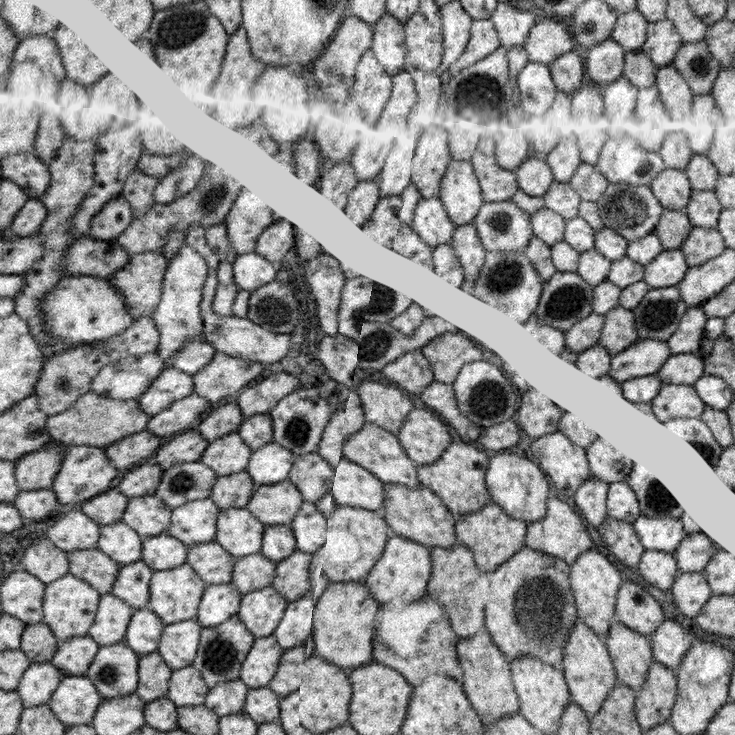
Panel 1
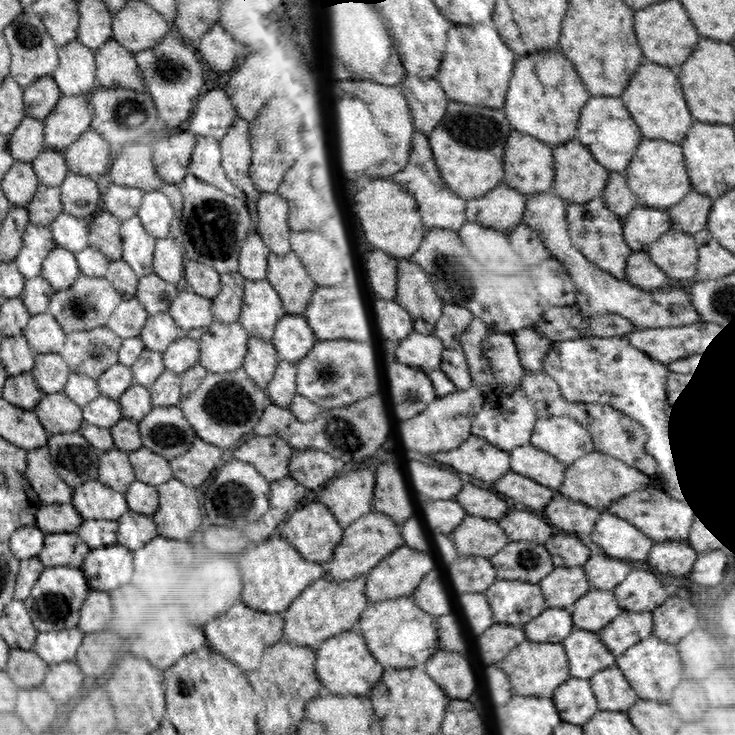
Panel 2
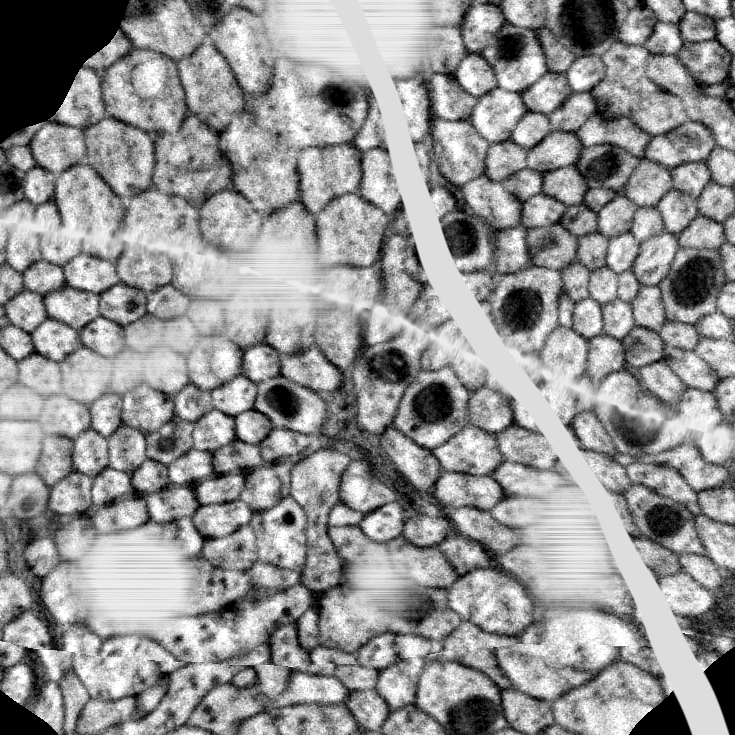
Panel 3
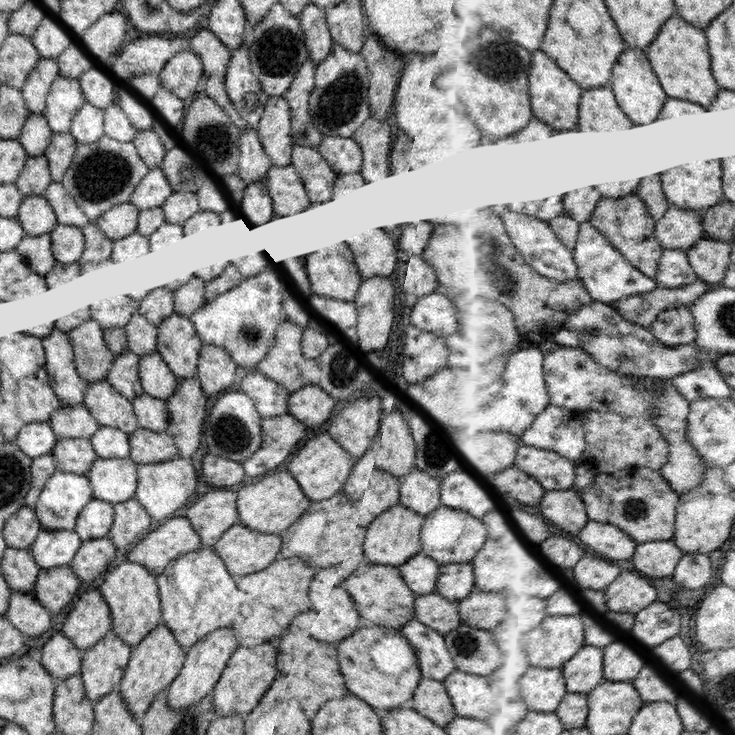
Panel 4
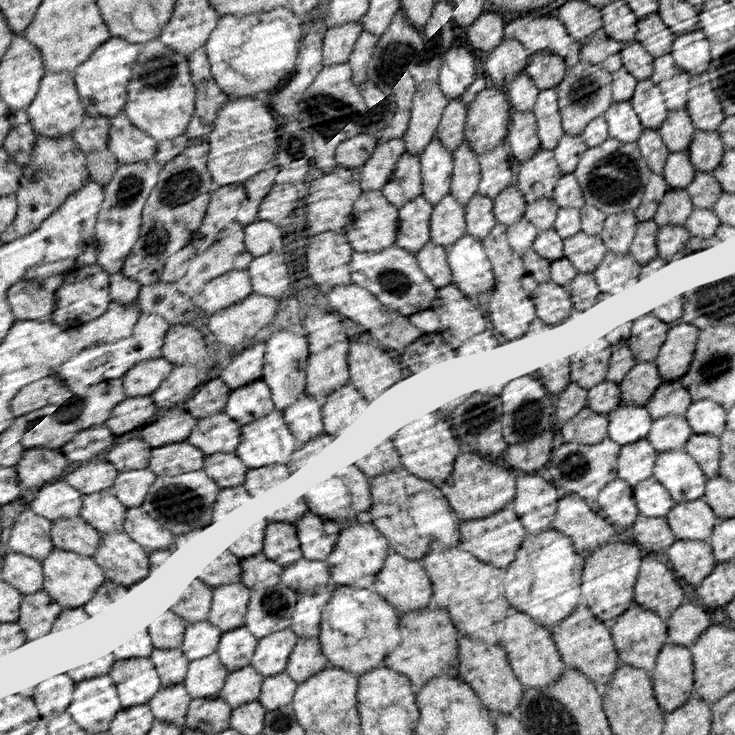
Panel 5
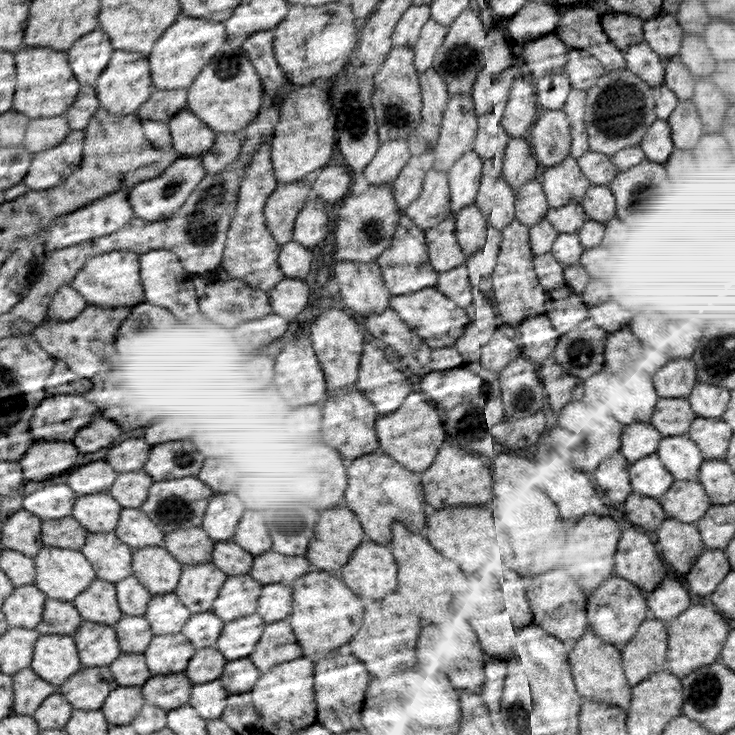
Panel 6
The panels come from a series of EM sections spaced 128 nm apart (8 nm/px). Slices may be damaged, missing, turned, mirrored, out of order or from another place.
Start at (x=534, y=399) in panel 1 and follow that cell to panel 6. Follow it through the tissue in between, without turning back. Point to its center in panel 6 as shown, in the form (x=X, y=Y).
(x=540, y=339)

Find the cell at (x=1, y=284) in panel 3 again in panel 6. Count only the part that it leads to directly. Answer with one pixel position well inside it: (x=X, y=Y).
(x=168, y=691)

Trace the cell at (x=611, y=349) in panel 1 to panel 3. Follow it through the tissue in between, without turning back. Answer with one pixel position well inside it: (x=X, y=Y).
(x=566, y=183)

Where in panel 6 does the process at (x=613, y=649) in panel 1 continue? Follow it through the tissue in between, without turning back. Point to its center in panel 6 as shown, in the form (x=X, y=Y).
(x=617, y=608)

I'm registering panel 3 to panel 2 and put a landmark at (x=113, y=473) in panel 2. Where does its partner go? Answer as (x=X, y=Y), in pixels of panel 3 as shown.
(x=558, y=181)

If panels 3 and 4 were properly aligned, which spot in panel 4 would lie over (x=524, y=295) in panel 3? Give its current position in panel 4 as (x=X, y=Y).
(x=239, y=341)

